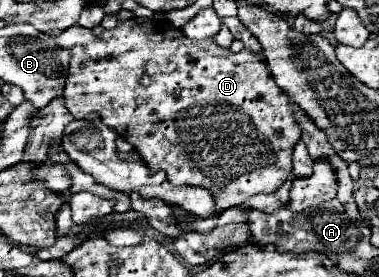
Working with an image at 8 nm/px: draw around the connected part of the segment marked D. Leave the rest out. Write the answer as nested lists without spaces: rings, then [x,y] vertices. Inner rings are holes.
[[[129,19],[129,21],[123,21],[119,23],[115,29],[109,29],[102,33],[100,37],[96,37],[91,33],[89,37],[89,31],[86,29],[86,33],[82,33],[81,26],[73,26],[72,33],[67,31],[61,35],[62,43],[57,42],[58,45],[67,47],[73,55],[71,59],[71,67],[69,67],[69,79],[67,79],[67,97],[65,97],[65,105],[69,109],[69,113],[75,117],[75,119],[85,119],[87,115],[99,115],[101,121],[105,121],[107,127],[115,129],[125,141],[129,141],[135,151],[141,155],[141,159],[147,163],[149,171],[151,173],[157,173],[157,171],[165,171],[167,173],[167,179],[173,183],[173,185],[193,185],[193,187],[203,187],[211,193],[211,197],[217,201],[217,209],[215,209],[215,217],[207,217],[207,223],[195,223],[193,231],[197,233],[209,233],[217,227],[217,215],[221,215],[225,209],[231,209],[231,207],[237,207],[237,205],[243,205],[249,197],[257,195],[257,193],[273,193],[277,191],[285,181],[287,177],[291,175],[291,157],[293,157],[293,147],[295,143],[301,139],[301,127],[295,119],[295,103],[287,97],[285,91],[281,91],[275,83],[275,79],[271,77],[269,73],[269,67],[265,63],[265,57],[261,55],[255,55],[251,49],[241,49],[239,53],[231,53],[229,49],[225,47],[219,47],[213,39],[205,39],[205,41],[191,41],[189,37],[185,37],[179,29],[171,27],[171,37],[159,27],[155,25],[153,19]],[[191,107],[213,107],[215,113],[211,115],[211,121],[213,121],[213,127],[191,127],[191,125],[197,125],[197,117],[193,111],[187,111]]]

